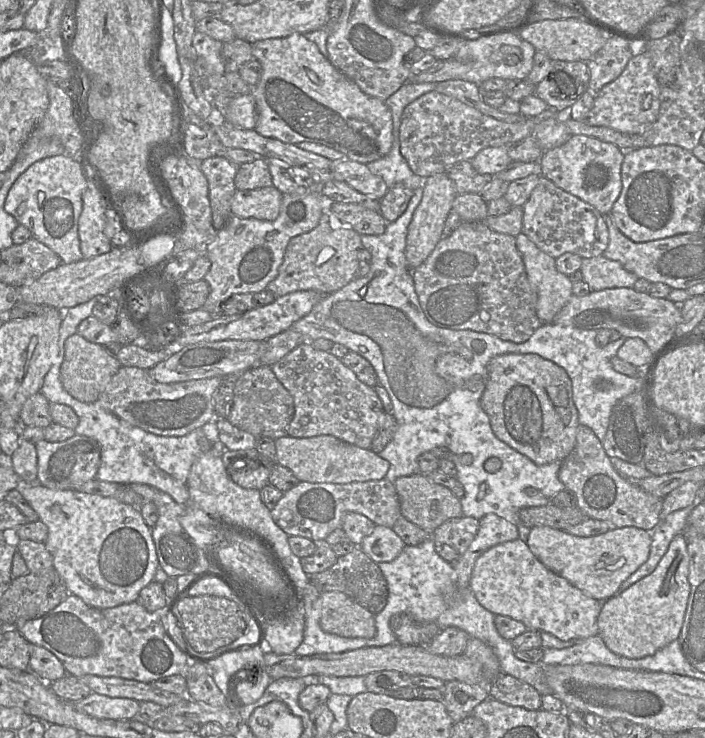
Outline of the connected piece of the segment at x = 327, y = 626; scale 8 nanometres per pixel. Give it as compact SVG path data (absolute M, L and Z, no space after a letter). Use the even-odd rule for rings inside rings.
M322 592L320 627L327 633L348 638L373 638L375 615L341 592Z

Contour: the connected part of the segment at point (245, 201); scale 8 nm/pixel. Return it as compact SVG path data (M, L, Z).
M273 185L253 190L237 190L231 202L231 214L240 218L274 221L283 194Z

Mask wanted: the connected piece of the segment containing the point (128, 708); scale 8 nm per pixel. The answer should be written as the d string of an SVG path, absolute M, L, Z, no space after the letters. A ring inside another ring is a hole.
M91 693L74 703L77 710L99 719L131 720L138 716L140 702Z

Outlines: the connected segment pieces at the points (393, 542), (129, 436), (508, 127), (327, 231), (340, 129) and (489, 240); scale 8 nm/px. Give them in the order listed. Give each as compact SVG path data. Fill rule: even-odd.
M376 525L373 531L366 536L359 548L374 562L391 562L403 550L406 544L391 529Z
M97 297L87 302L78 304L63 311L62 322L59 329L58 354L52 363L51 368L44 377L40 392L50 403L60 403L69 406L77 414L79 423L74 429L75 434L91 437L98 441L101 447L101 462L96 475L96 479L105 482L114 482L118 484L142 483L153 486L169 494L178 504L189 503L189 491L187 486L188 476L194 461L205 452L210 450L220 451L223 449L218 442L218 434L215 430L214 423L212 426L204 426L193 430L184 436L160 436L147 432L139 427L133 426L128 422L118 418L111 412L104 409L95 402L81 402L72 397L63 387L60 380L60 367L64 359L64 344L66 339L77 333L78 325L87 317L92 315L92 309L97 301Z
M433 90L405 107L400 125L400 151L411 170L426 179L444 173L456 162L471 161L484 148L508 146L533 135L537 121L538 118L525 118L507 123Z
M323 213L313 230L290 239L278 274L266 290L275 294L276 298L301 290L314 290L329 295L354 278L360 264L358 253L363 248L358 232L336 221L332 227L331 217Z
M304 34L260 40L251 45L253 58L262 67L260 79L250 92L256 105L255 131L258 134L288 144L321 144L343 153L349 160L363 164L381 159L389 153L393 144L393 121L386 102L365 94L354 81L336 69Z
M462 221L449 236L438 242L428 258L411 274L421 308L435 326L473 330L502 340L524 343L542 325L536 314L537 294L528 281L516 247L516 237L491 230L485 221Z

